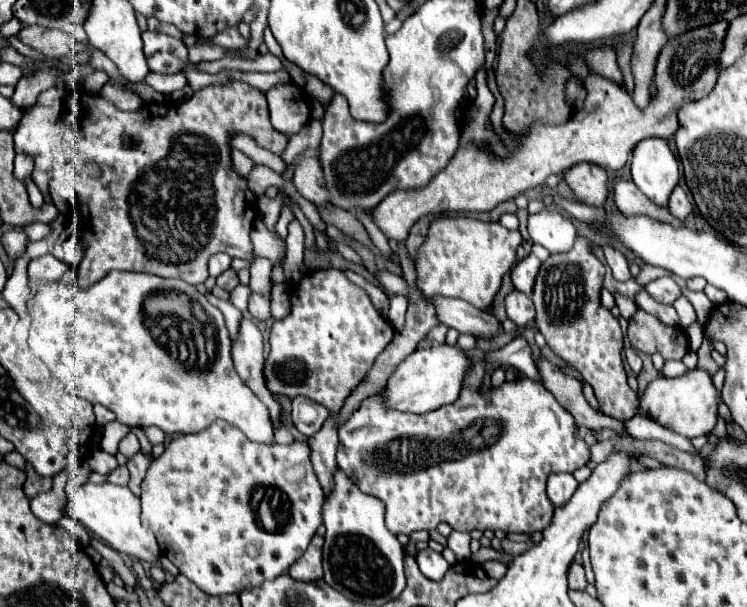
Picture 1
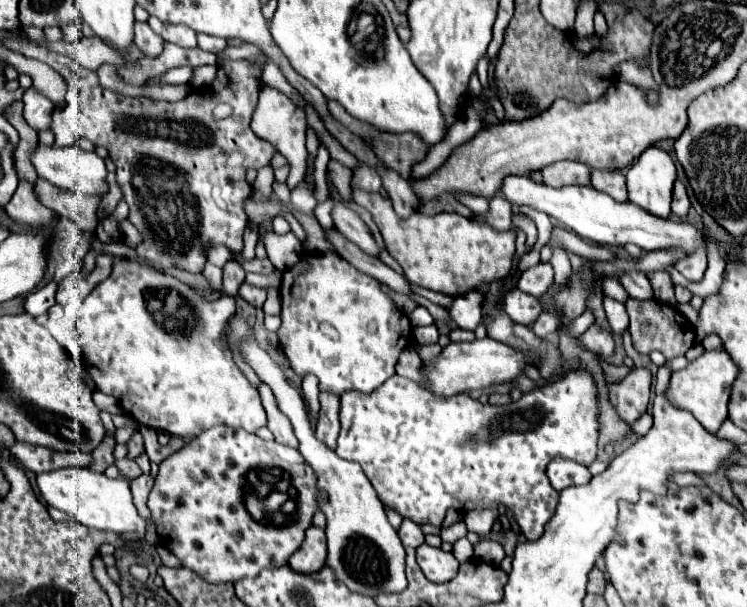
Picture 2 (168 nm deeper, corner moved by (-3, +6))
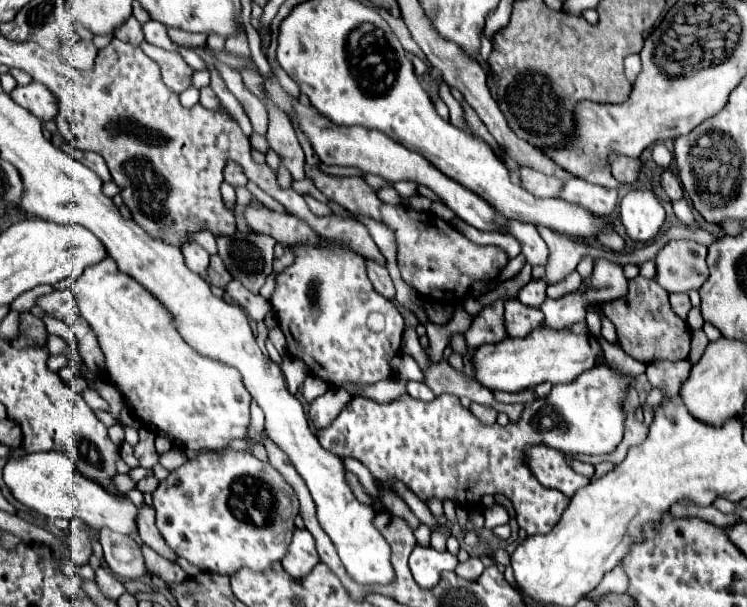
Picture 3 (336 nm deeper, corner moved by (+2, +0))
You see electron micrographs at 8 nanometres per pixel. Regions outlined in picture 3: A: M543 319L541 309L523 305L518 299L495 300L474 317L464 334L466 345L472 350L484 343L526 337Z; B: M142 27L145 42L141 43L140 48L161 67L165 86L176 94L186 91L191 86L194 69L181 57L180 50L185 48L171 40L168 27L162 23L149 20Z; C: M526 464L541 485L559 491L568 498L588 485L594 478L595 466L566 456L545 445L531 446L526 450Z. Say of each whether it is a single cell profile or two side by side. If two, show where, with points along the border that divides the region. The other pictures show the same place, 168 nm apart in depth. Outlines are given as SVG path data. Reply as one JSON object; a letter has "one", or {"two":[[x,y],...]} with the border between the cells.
{"A":{"two":[[504,300],[502,316],[504,327],[509,337]]},"B":{"two":[[145,42],[162,48],[179,52]]},"C":{"two":[[570,459],[569,465],[577,473],[584,475],[589,480]]}}

